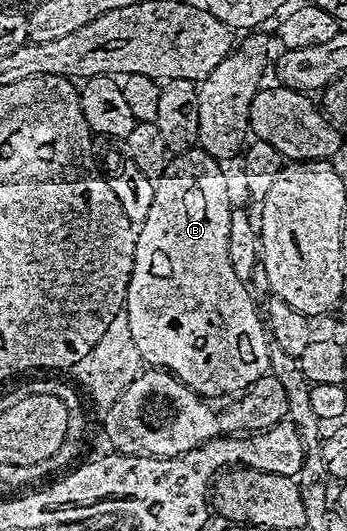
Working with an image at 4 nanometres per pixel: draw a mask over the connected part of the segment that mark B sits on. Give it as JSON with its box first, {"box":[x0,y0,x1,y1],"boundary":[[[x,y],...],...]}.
{"box":[123,149,271,397],"boundary":[[[200,149],[183,151],[170,158],[164,173],[153,184],[155,197],[147,221],[140,223],[137,231],[135,261],[123,308],[142,360],[176,375],[202,397],[236,396],[270,374],[271,335],[266,320],[262,312],[261,315],[257,312],[246,280],[235,277],[231,257],[227,257],[227,233],[233,207],[229,203],[229,183],[221,167],[224,166],[218,160]]]}

